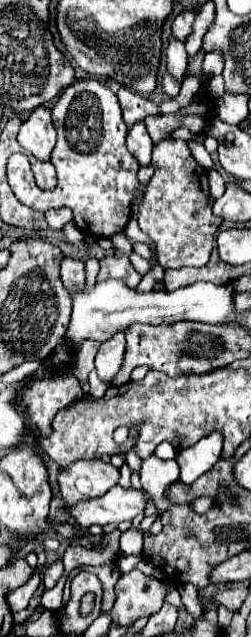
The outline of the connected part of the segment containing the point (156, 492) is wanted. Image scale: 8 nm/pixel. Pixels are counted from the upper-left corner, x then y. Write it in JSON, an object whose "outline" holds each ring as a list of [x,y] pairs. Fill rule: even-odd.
{"outline":[[[152,455],[150,459],[142,461],[142,469],[140,469],[142,487],[150,495],[158,513],[164,513],[168,509],[170,502],[164,497],[164,491],[170,483],[174,483],[174,479],[178,479],[178,475],[180,475],[180,471],[178,471],[178,463],[174,459],[162,461],[156,455]]]}

